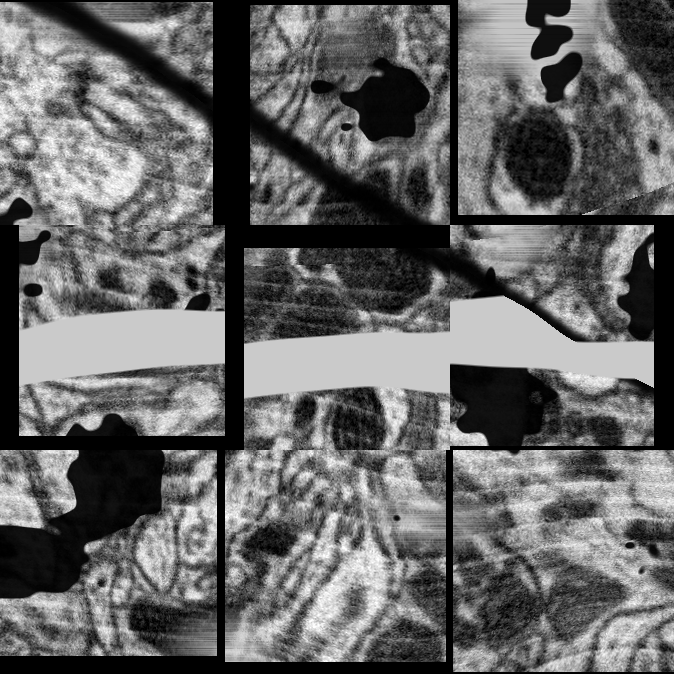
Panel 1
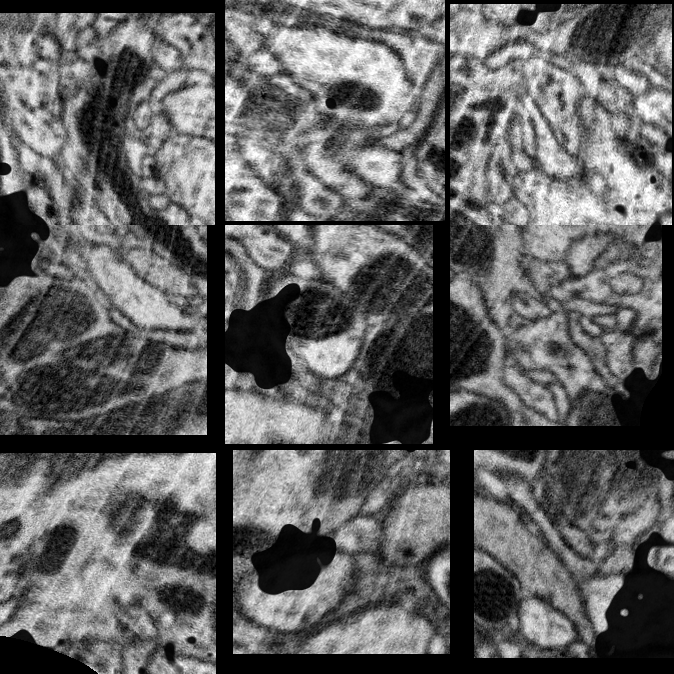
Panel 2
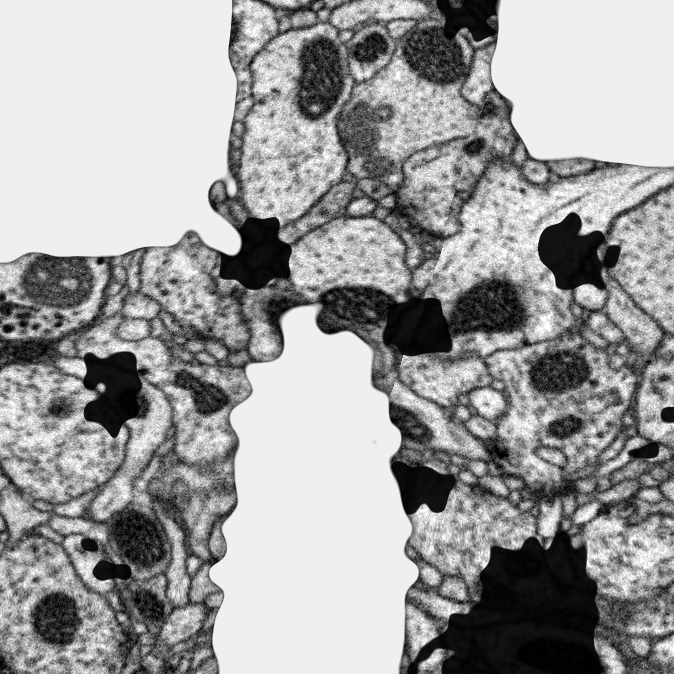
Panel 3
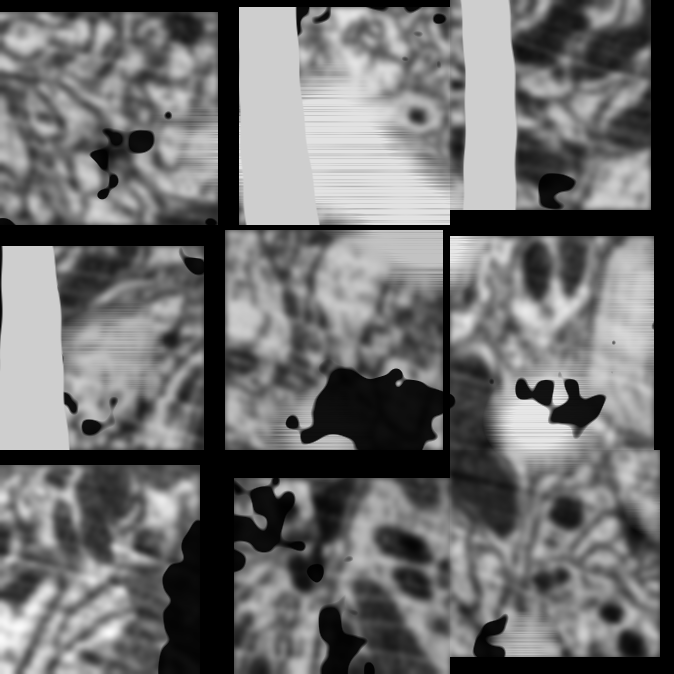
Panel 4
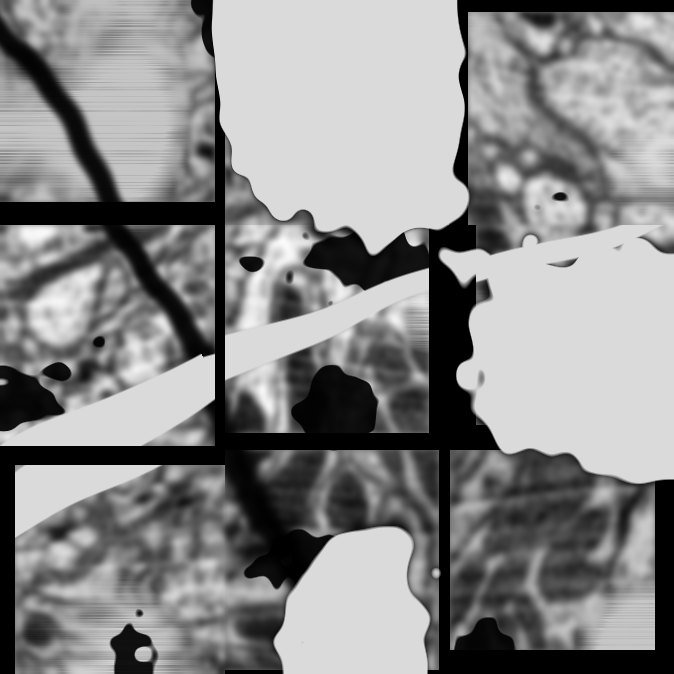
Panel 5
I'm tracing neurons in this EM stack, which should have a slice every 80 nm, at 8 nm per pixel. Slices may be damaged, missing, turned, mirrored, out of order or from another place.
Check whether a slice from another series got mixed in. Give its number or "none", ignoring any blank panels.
3

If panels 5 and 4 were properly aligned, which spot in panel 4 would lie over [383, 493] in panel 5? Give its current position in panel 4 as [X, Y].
[43, 534]

